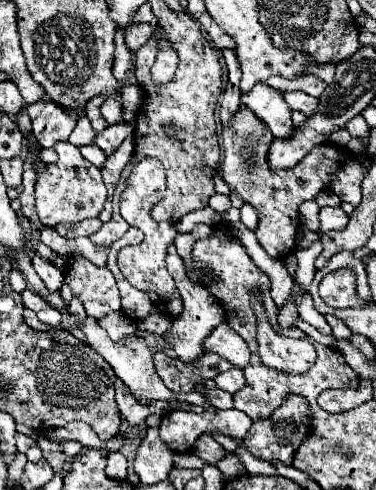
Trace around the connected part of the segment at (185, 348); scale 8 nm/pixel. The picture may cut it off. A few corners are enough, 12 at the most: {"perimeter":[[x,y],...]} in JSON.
{"perimeter":[[176,246],[166,264],[184,312],[162,336],[182,362],[202,358],[224,310],[188,276]]}

